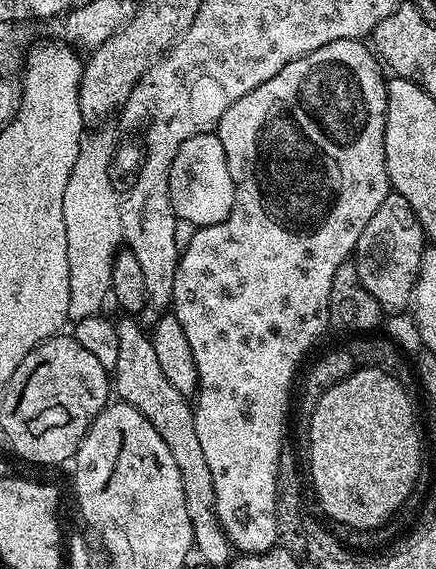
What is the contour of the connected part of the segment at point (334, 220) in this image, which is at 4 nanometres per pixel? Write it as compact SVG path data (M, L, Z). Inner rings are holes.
M337 40L312 50L299 60L294 60L284 70L272 74L268 82L256 86L244 98L240 98L220 118L216 134L224 146L228 158L228 174L234 183L234 205L232 214L224 222L216 222L207 228L195 231L192 242L178 257L176 286L172 315L184 326L188 346L192 346L192 358L196 358L198 391L192 400L196 438L204 450L208 470L212 472L214 487L214 509L220 526L226 531L231 545L239 553L267 552L279 543L278 539L278 459L284 454L282 435L286 432L286 415L290 412L290 383L298 372L302 355L318 340L318 335L330 324L328 302L332 294L332 278L340 266L354 255L354 247L364 234L364 226L376 214L380 202L390 193L390 179L386 173L384 158L384 126L386 125L386 80L382 76L380 60L362 40Z

